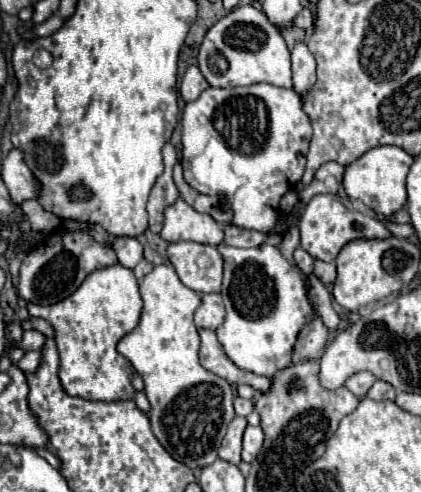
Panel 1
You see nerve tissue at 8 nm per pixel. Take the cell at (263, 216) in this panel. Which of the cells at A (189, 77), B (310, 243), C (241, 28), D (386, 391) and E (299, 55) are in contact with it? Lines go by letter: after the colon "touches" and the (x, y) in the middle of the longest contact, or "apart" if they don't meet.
A: touches (197, 97)
B: apart
C: touches (251, 84)
D: apart
E: touches (297, 92)

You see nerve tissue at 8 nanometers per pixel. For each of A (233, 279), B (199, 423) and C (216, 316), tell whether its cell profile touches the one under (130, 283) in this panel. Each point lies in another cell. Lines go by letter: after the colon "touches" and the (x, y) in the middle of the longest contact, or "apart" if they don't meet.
A: apart
B: touches (131, 330)
C: apart

